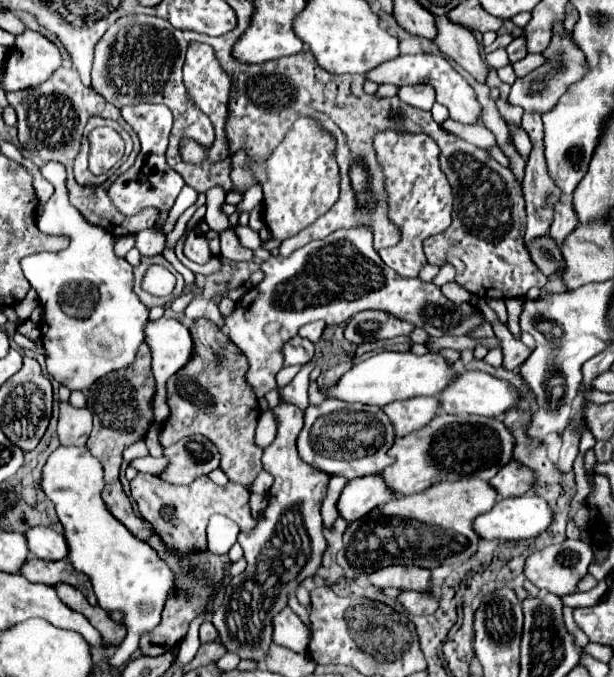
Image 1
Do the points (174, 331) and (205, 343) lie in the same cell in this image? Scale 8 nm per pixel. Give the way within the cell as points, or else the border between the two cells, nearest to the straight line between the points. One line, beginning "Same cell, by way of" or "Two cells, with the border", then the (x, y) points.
Two cells, with the border (171, 415), (171, 407), (168, 404), (167, 397), (168, 380), (175, 376), (185, 365), (188, 365), (195, 353), (195, 341), (193, 341), (189, 328)

